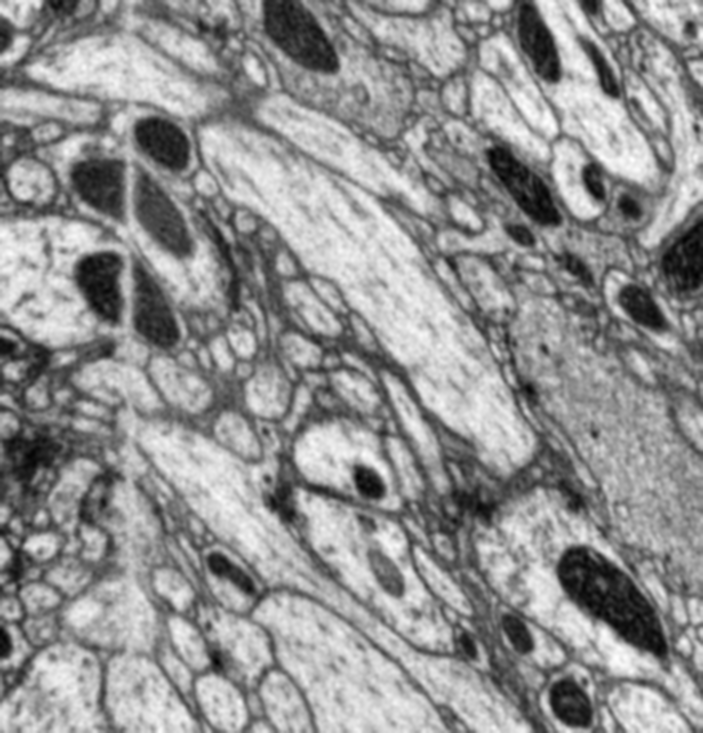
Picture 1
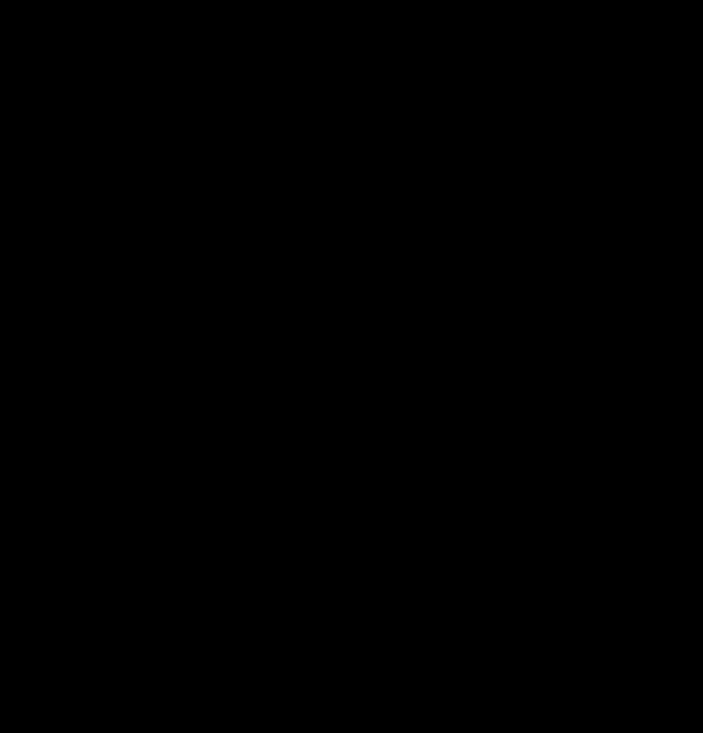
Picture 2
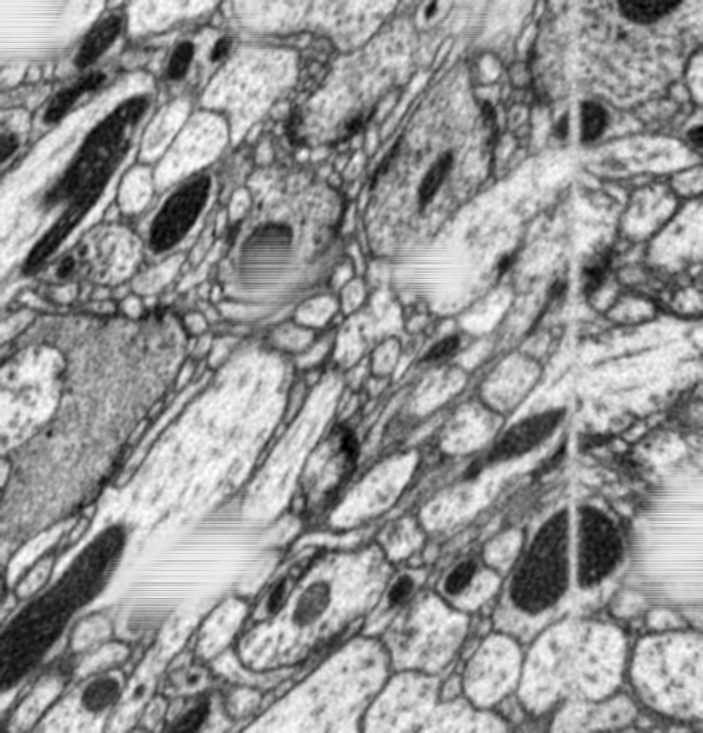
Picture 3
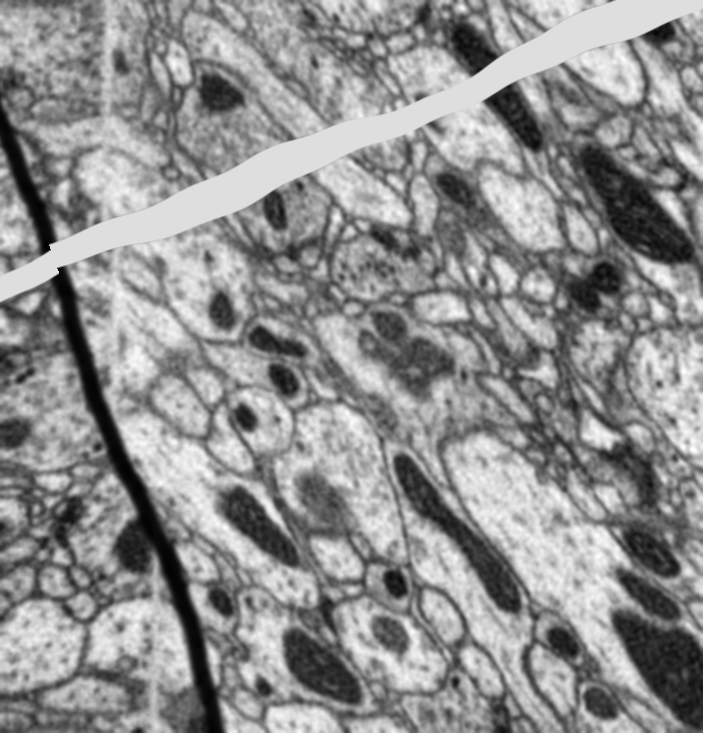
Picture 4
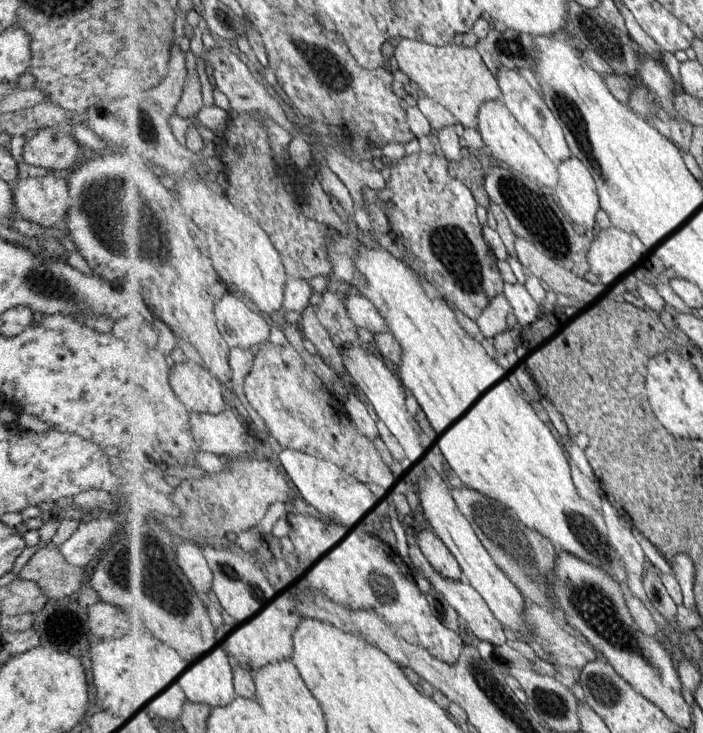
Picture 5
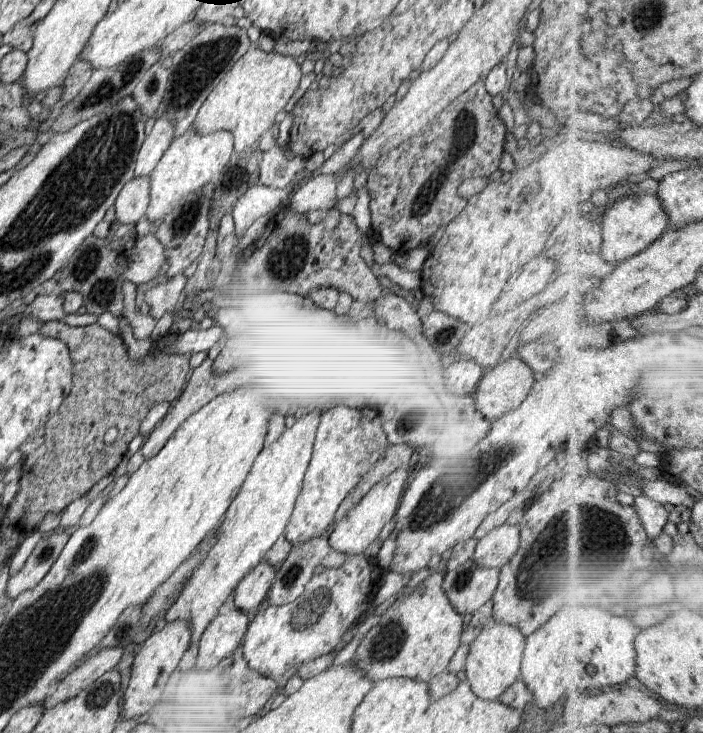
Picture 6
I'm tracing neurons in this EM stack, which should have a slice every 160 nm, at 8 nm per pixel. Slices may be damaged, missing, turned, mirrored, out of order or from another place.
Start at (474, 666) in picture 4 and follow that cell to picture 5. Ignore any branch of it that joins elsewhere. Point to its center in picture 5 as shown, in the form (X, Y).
(484, 626)

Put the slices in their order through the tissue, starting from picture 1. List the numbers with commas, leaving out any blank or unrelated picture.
1, 5, 3, 6, 4

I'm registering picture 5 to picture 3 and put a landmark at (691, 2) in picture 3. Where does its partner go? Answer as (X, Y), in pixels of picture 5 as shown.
(13, 4)

